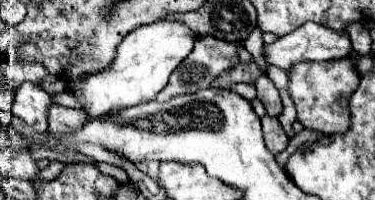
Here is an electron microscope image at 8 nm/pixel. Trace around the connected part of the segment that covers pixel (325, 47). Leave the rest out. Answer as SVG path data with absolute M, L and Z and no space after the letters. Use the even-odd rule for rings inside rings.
M306 23L302 27L298 27L296 31L276 39L272 45L264 45L264 55L268 59L268 63L290 71L290 67L294 63L300 61L330 61L330 59L344 59L352 53L352 41L348 37L348 33L344 31L332 31L328 27L320 27L318 23Z

